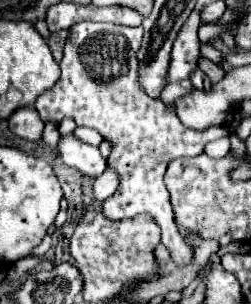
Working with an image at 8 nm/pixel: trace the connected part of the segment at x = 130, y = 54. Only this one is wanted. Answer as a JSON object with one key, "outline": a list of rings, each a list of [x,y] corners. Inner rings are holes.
{"outline":[[[76,23],[70,29],[70,37],[68,43],[64,47],[64,57],[60,61],[60,79],[58,83],[46,91],[44,95],[40,95],[34,103],[40,119],[44,123],[54,123],[60,125],[64,117],[70,117],[76,121],[76,125],[86,125],[86,127],[94,127],[104,141],[110,143],[112,151],[108,157],[108,167],[112,167],[118,177],[120,177],[120,187],[118,191],[108,197],[102,203],[102,213],[108,219],[130,219],[142,213],[148,213],[156,225],[160,225],[162,229],[162,245],[166,245],[166,249],[170,251],[172,261],[178,267],[186,267],[194,263],[194,251],[186,245],[184,237],[180,235],[176,223],[174,223],[174,213],[172,213],[172,205],[170,205],[170,197],[166,193],[162,175],[168,167],[168,163],[172,159],[178,157],[198,157],[204,153],[206,143],[228,137],[230,131],[226,126],[212,126],[204,131],[194,131],[188,129],[180,123],[180,119],[176,117],[176,109],[174,103],[166,105],[160,97],[148,97],[148,93],[144,93],[144,89],[140,89],[140,75],[138,75],[138,49],[142,43],[142,27],[122,27],[122,25],[114,25],[114,23]]]}

